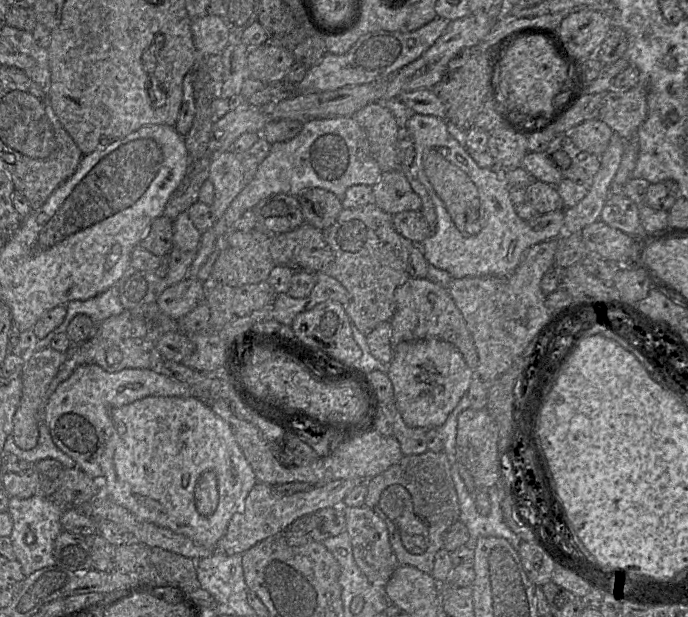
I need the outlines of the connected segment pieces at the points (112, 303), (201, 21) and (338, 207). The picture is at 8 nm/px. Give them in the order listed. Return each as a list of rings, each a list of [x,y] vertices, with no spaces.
[[[116,285],[88,300],[70,301],[67,303],[66,309],[67,315],[63,323],[45,338],[38,340],[34,352],[50,347],[52,339],[60,333],[66,333],[70,322],[77,315],[87,315],[96,324],[99,324],[109,317],[121,314],[125,310],[120,301]]]
[[[209,13],[198,19],[192,20],[191,21],[191,31],[192,31],[192,35],[193,35],[194,45],[196,47],[196,49],[198,50],[199,54],[201,54],[202,56],[210,56],[210,55],[216,55],[216,54],[221,55],[223,50],[232,41],[232,39],[234,37],[239,37],[239,36],[233,36],[232,33],[230,33],[228,27],[226,26],[226,24],[222,20],[222,18],[220,18],[217,15],[213,15],[213,14],[209,14]]]
[[[308,188],[297,196],[301,205],[304,223],[321,231],[334,224],[344,209],[341,198],[322,188]]]

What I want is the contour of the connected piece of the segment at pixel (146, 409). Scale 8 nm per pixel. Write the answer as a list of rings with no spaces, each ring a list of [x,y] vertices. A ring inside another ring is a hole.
[[[149,396],[131,404],[112,409],[111,418],[114,431],[101,457],[101,468],[104,474],[101,480],[103,491],[115,503],[127,509],[139,519],[182,534],[195,544],[208,550],[215,550],[218,541],[226,533],[232,516],[244,506],[250,491],[258,483],[255,473],[236,441],[229,424],[216,415],[207,404],[195,397]]]

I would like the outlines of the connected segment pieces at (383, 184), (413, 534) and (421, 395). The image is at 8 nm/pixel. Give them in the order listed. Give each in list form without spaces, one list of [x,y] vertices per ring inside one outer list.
[[[402,171],[383,172],[372,189],[374,204],[392,216],[404,211],[421,211],[422,200]]]
[[[427,450],[422,454],[403,456],[387,471],[369,479],[366,483],[365,505],[386,523],[390,543],[399,565],[410,565],[431,574],[434,568],[435,555],[444,547],[444,534],[460,518],[458,496],[446,453]]]
[[[423,339],[398,344],[388,365],[388,378],[394,389],[394,406],[409,427],[438,428],[468,392],[474,371],[466,364],[462,354],[453,344],[442,339]]]

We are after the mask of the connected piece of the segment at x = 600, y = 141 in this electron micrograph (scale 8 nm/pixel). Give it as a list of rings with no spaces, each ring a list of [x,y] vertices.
[[[600,119],[588,120],[574,127],[569,136],[582,151],[601,156],[607,149],[613,130]]]

